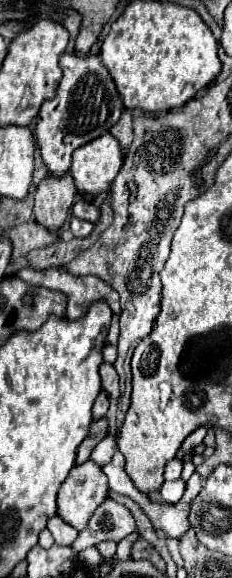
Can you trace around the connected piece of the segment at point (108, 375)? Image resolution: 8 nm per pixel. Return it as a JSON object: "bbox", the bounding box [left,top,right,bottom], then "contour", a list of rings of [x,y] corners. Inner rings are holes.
{"bbox":[101,364,119,400],"contour":[[[101,364],[101,382],[103,382],[103,390],[113,400],[119,400],[119,376],[111,364]]]}

